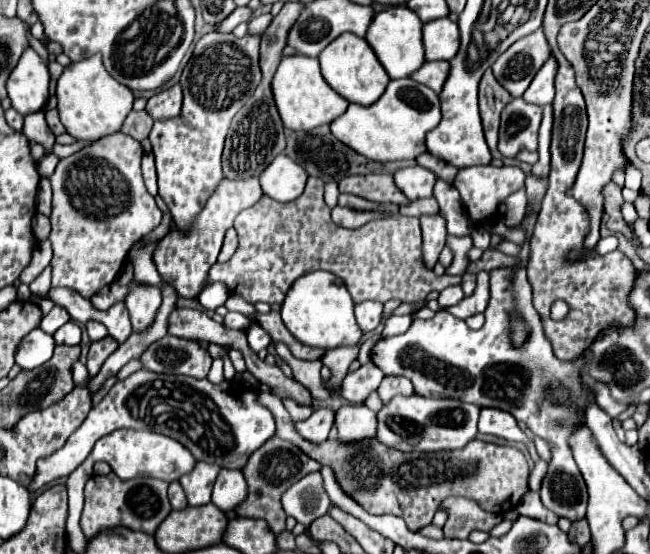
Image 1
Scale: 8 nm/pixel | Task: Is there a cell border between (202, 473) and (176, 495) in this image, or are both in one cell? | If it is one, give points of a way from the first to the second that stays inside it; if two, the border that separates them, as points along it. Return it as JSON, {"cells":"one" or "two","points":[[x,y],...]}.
{"cells":"two","points":[[179,481],[181,483],[181,486],[183,487],[183,490],[185,491],[188,505]]}

